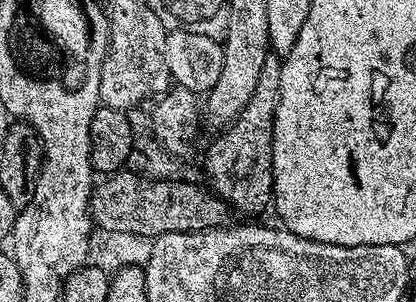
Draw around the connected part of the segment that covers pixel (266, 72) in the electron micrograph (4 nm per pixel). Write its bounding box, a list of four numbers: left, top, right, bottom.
[204,51,282,213]

